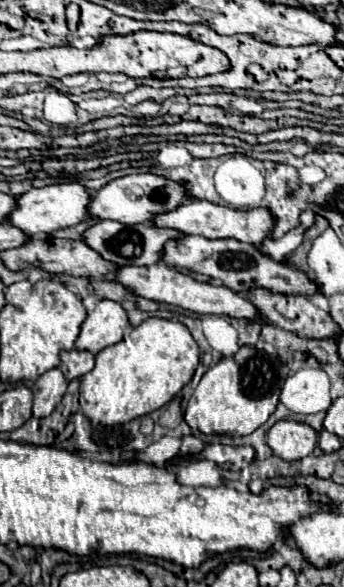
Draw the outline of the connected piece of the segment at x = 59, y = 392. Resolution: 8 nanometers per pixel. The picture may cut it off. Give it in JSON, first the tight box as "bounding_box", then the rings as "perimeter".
{"bounding_box":[32,369,68,417],"perimeter":[[[50,369],[44,375],[40,375],[32,387],[34,417],[48,417],[56,409],[56,405],[62,401],[66,387],[68,387],[68,381],[64,379],[60,369]]]}

